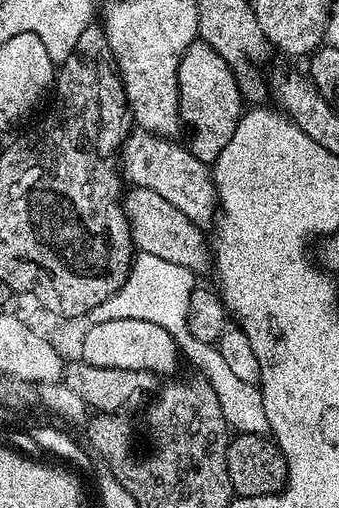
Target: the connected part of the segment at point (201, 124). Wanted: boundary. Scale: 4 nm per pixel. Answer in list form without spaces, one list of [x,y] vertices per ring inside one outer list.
[[[197,39],[187,47],[179,62],[178,83],[180,120],[192,129],[188,140],[189,151],[203,163],[211,165],[230,143],[244,112],[244,98],[236,75],[216,50],[204,40]]]

